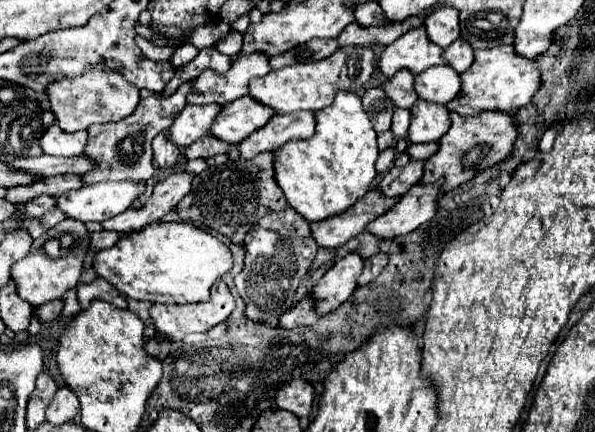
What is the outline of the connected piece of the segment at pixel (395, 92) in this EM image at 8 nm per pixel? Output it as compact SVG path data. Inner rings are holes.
M399 70L393 78L389 78L383 84L383 90L395 106L411 108L417 100L417 94L413 92L413 80L415 80L415 76L409 70Z

